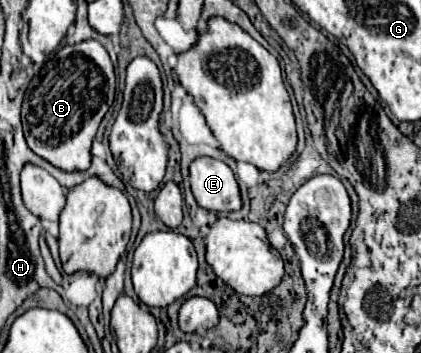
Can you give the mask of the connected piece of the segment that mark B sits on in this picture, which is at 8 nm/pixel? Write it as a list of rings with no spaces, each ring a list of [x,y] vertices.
[[[83,40],[77,44],[65,44],[53,54],[49,54],[43,68],[33,76],[25,100],[23,100],[23,132],[29,148],[41,158],[49,160],[53,166],[63,170],[87,170],[91,166],[91,142],[97,134],[97,128],[113,104],[115,96],[115,74],[113,62],[107,50],[97,40]]]

